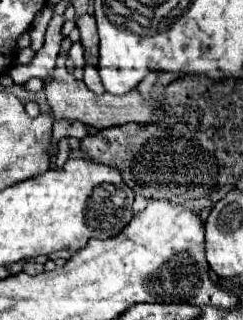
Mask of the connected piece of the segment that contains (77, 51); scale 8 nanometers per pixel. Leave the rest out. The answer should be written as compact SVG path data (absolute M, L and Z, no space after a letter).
M74 42L72 44L72 48L70 48L70 52L68 52L68 58L74 62L74 70L72 70L72 74L78 78L78 80L82 80L82 70L84 70L84 48L82 48L82 44L80 42Z

